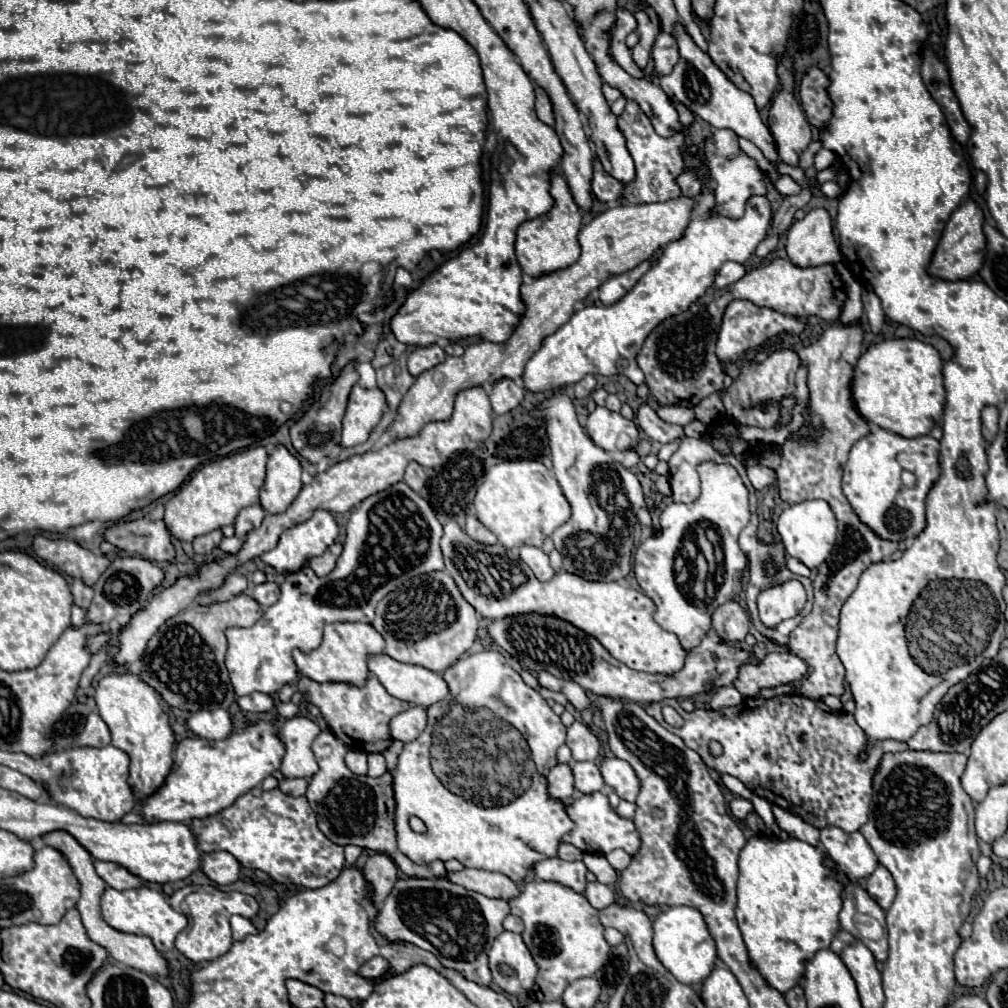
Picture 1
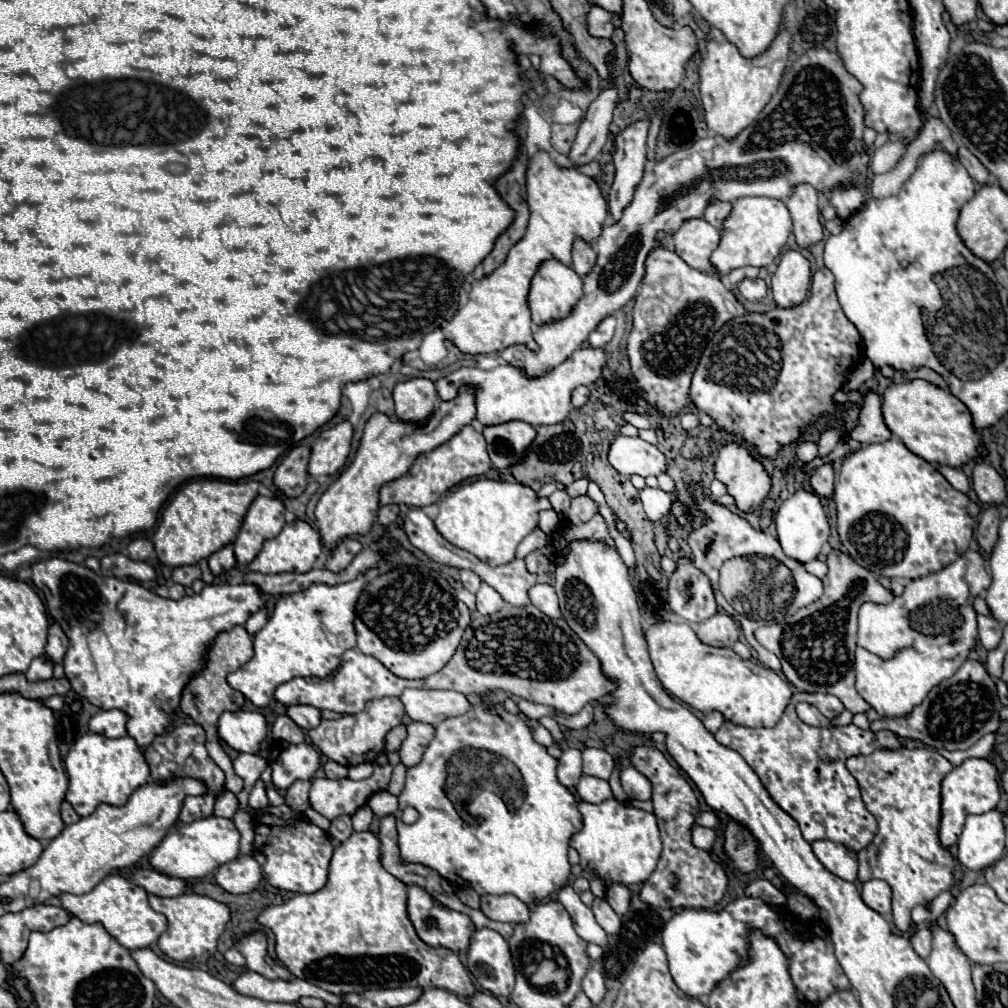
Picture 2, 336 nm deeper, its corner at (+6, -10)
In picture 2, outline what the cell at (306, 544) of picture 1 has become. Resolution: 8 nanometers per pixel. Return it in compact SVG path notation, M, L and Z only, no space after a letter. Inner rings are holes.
M292 520L288 522L282 532L272 538L266 540L262 550L258 552L258 556L252 560L252 564L248 564L248 570L252 572L262 572L262 574L280 574L280 572L308 572L312 570L316 558L322 554L322 538L320 534L304 520Z

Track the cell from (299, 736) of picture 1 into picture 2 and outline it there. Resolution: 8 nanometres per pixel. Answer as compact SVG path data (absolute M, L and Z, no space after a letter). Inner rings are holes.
M274 742L270 750L272 784L278 790L286 790L296 780L312 780L320 768L320 754L308 742L288 744Z

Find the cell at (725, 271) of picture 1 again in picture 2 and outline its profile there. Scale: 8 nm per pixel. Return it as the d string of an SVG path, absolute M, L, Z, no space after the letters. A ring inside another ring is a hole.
M746 278L746 280L740 280L738 284L738 292L744 300L762 300L766 296L766 290L768 286L762 278L754 278L754 280Z

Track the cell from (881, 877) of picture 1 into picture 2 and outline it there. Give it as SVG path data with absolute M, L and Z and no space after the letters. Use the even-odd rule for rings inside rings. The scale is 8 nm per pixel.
M868 880L862 886L862 900L876 910L880 916L890 918L890 900L892 900L892 890L884 880Z

